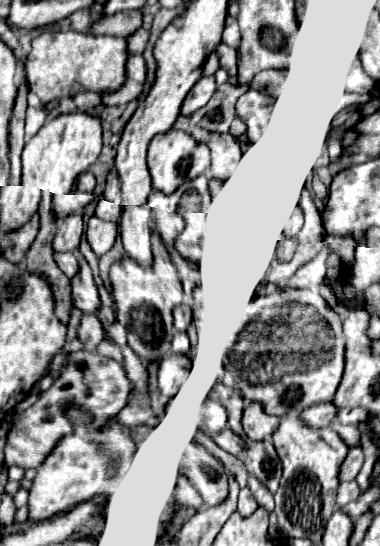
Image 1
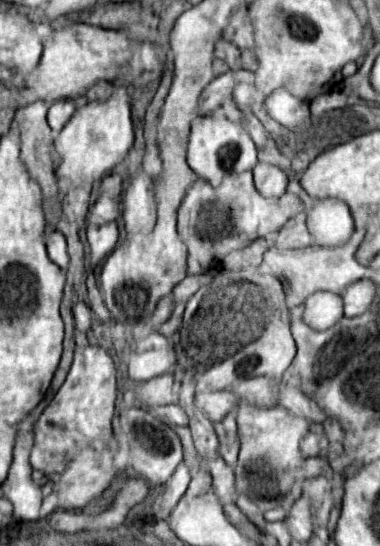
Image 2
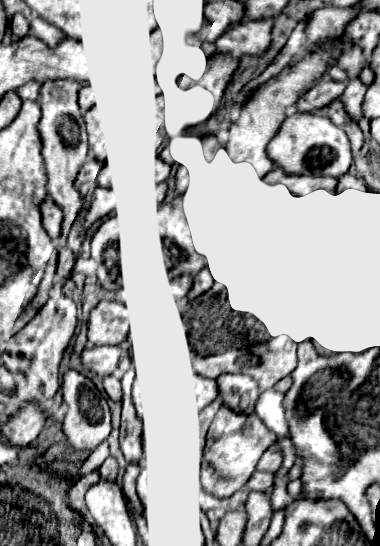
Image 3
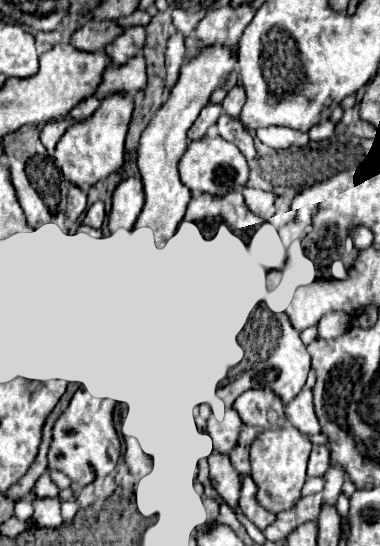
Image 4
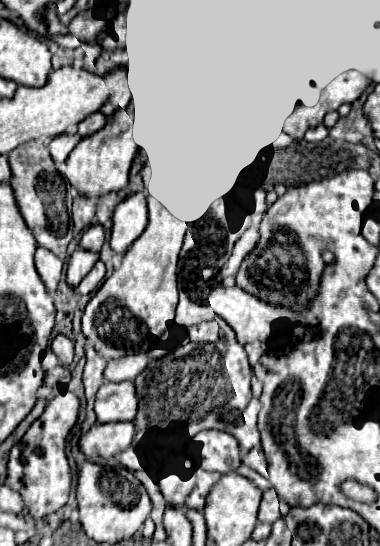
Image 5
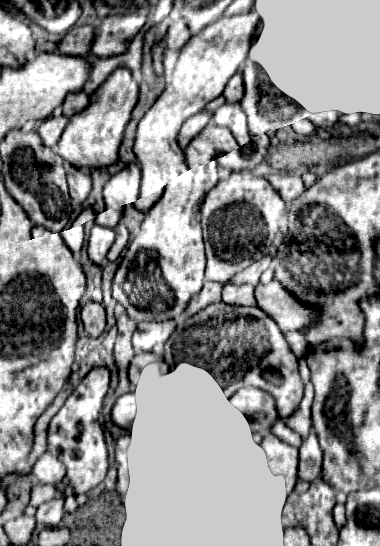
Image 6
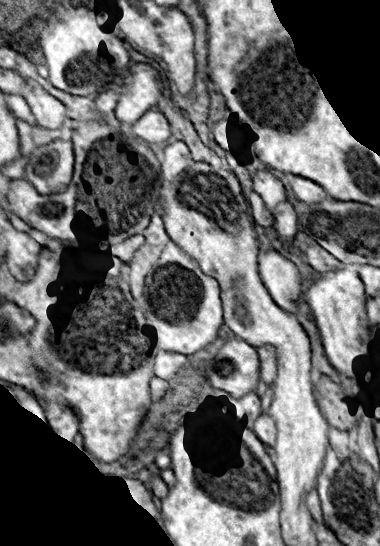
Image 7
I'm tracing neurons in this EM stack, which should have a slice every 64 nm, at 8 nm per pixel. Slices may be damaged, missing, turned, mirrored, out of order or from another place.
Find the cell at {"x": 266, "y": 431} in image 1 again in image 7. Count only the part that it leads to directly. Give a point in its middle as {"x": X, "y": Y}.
{"x": 49, "y": 114}

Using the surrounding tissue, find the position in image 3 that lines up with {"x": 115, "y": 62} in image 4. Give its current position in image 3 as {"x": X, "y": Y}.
{"x": 239, "y": 12}

